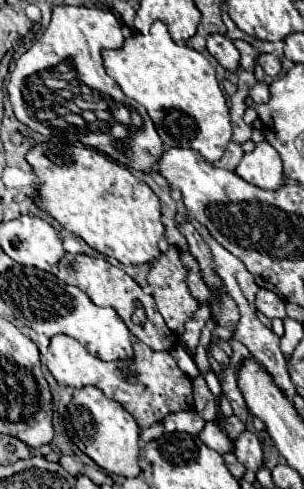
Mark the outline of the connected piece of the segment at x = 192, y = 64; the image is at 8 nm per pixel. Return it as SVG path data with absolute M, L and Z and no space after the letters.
M154 21L148 35L142 35L134 28L122 49L104 51L102 57L108 75L122 87L126 97L146 107L164 141L164 149L190 147L198 151L202 159L210 163L218 161L232 139L232 121L214 67L202 53L172 41L168 27L162 21Z

